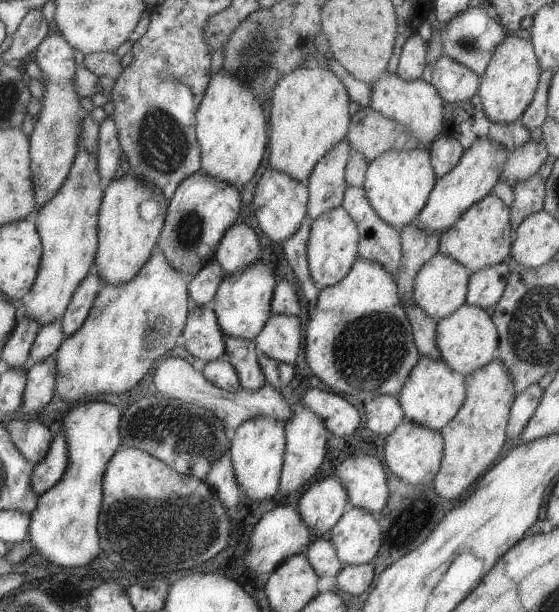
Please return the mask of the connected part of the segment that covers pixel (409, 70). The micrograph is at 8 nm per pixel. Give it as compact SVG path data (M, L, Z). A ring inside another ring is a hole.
M414 33L401 48L395 73L405 81L420 79L425 67L427 42L422 41L418 33Z

